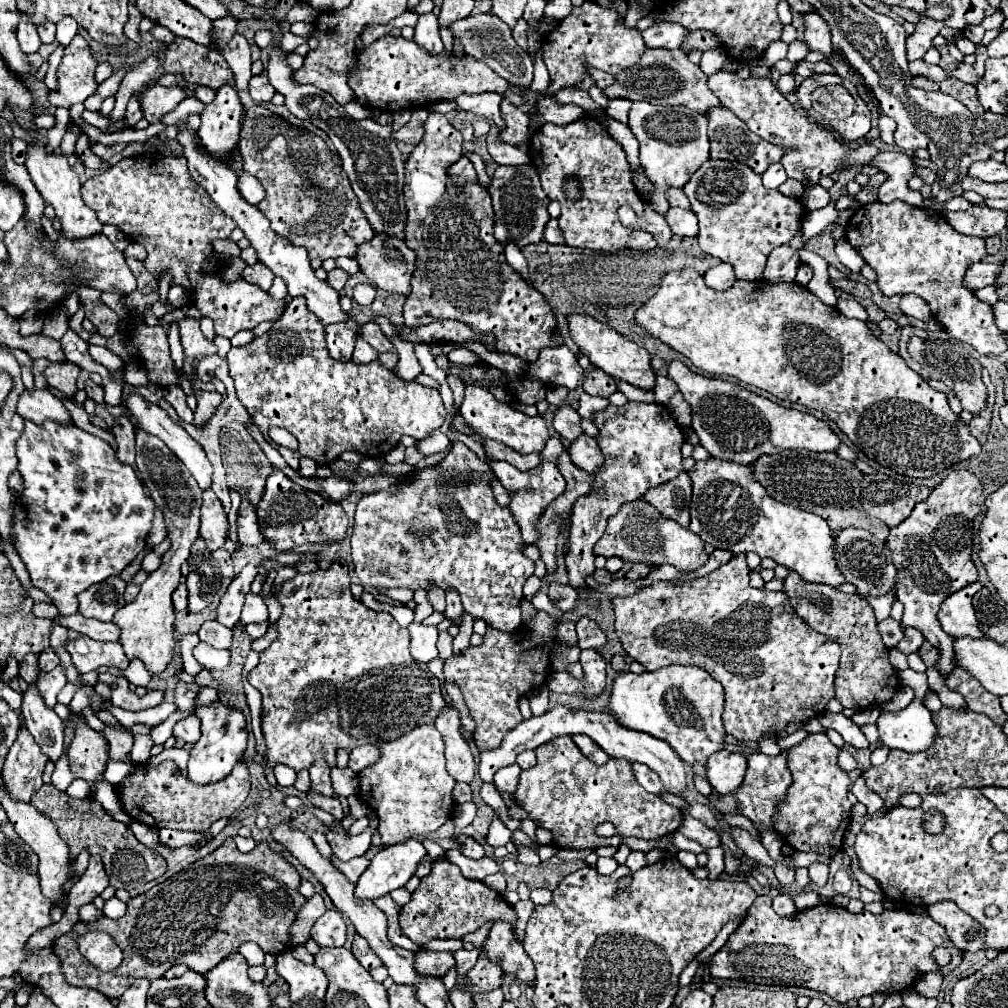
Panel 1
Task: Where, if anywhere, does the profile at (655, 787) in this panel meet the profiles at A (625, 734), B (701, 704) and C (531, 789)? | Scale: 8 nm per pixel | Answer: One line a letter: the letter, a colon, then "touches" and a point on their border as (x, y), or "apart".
A: touches (652, 771)
B: apart
C: touches (639, 783)

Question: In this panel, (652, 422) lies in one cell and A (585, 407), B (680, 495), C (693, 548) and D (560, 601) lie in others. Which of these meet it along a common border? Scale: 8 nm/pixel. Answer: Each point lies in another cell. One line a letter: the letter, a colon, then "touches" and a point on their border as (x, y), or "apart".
A: touches (599, 410)
B: touches (661, 483)
C: touches (607, 521)
D: touches (574, 589)

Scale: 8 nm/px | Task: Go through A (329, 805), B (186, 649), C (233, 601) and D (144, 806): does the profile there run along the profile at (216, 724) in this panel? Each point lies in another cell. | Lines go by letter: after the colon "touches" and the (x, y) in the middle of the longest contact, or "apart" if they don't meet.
A: apart
B: apart
C: apart
D: touches (210, 782)

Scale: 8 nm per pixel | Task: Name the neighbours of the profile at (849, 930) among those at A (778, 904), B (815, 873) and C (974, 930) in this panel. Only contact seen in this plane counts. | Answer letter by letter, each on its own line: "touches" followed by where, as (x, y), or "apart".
A: touches (777, 913)
B: apart
C: touches (944, 931)

